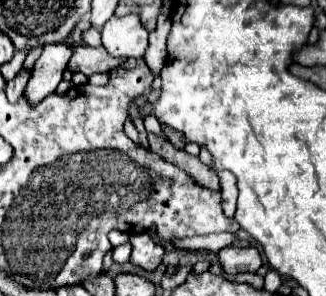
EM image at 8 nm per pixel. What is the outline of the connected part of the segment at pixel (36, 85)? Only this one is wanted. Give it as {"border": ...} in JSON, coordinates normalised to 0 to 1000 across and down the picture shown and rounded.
{"border":[[[224,128],[132,155],[132,182],[107,209],[95,270],[77,297],[77,324],[95,351],[113,351],[144,318],[175,304],[181,277],[193,270],[193,243],[218,203],[218,176],[224,176]]]}

